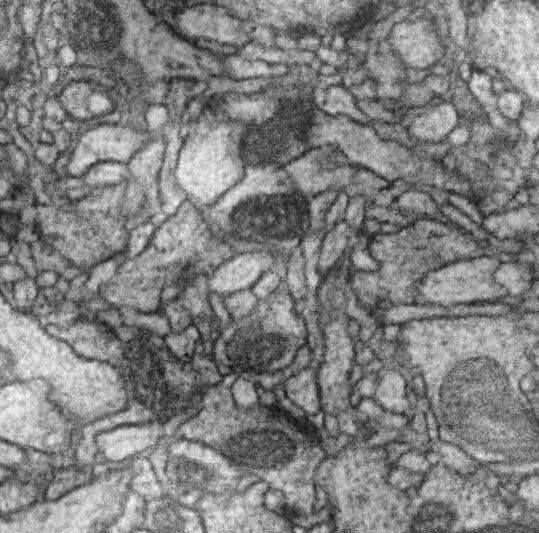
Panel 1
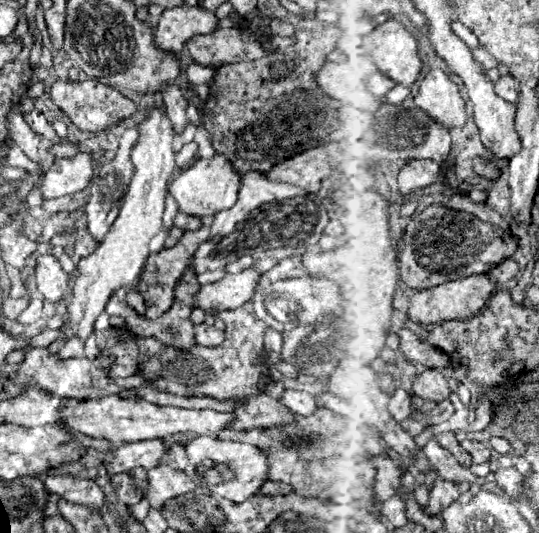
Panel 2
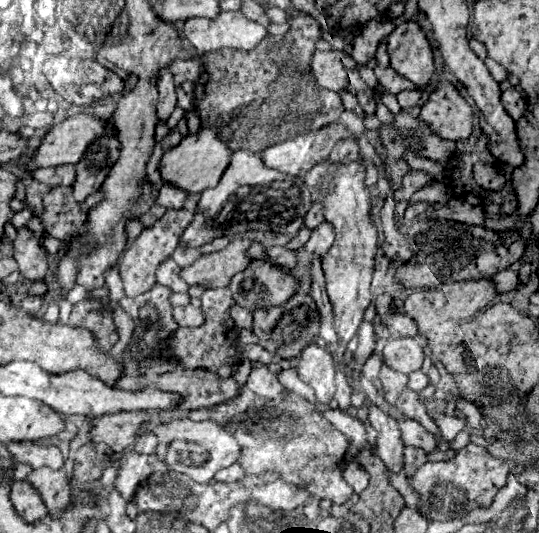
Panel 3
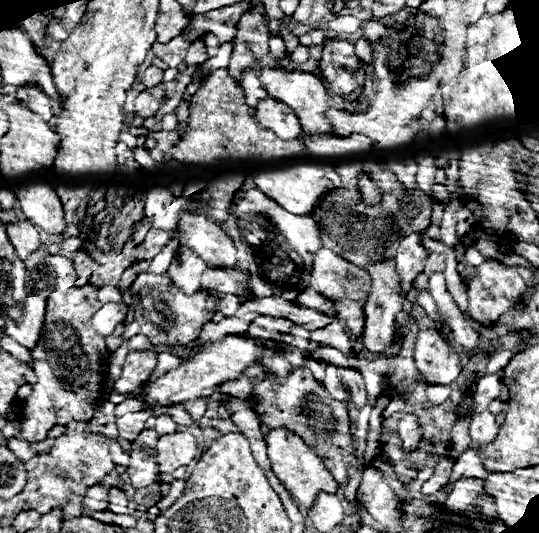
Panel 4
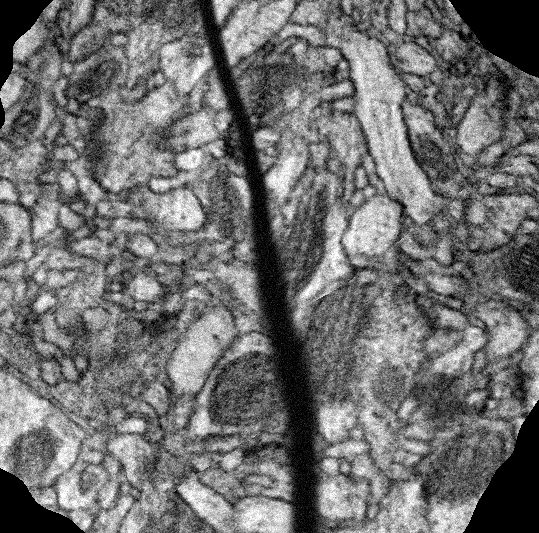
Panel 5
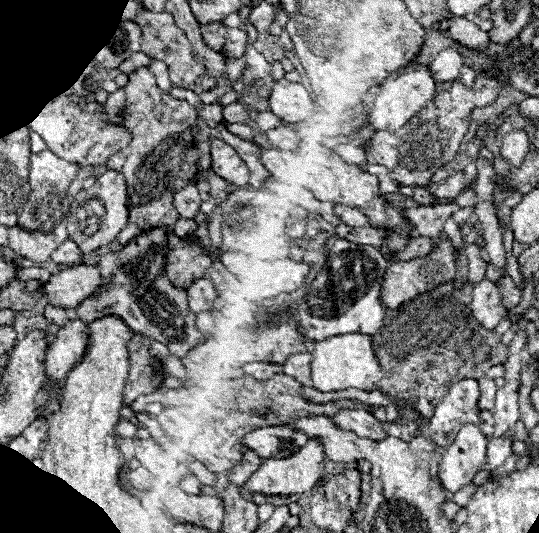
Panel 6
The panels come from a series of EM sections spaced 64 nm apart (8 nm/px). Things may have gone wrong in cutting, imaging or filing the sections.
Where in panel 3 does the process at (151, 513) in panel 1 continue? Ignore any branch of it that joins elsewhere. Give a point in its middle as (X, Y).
(208, 504)

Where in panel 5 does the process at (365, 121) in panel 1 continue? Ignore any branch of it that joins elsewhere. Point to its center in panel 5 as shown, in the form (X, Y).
(337, 416)

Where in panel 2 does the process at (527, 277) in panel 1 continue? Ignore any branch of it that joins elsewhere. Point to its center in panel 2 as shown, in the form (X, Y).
(507, 270)

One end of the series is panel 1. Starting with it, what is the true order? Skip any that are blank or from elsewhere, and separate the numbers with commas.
1, 4, 6, 3, 2, 5

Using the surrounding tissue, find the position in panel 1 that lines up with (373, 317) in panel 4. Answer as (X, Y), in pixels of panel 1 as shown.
(365, 157)

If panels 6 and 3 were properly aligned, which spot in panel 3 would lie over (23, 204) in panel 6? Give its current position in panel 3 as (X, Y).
(166, 514)

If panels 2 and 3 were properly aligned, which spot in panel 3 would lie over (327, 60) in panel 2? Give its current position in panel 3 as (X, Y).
(315, 48)

